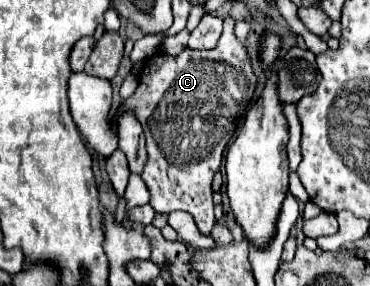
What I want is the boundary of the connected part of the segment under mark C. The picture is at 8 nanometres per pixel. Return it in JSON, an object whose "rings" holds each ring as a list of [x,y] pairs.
{"rings":[[[225,18],[223,34],[219,38],[219,44],[213,50],[185,48],[175,58],[169,54],[153,56],[139,74],[137,92],[133,94],[133,98],[123,100],[121,104],[123,110],[133,110],[139,116],[147,136],[147,164],[143,168],[143,180],[147,182],[147,188],[151,192],[153,210],[159,214],[169,214],[171,210],[189,212],[203,234],[209,234],[215,224],[213,192],[211,192],[213,176],[221,166],[225,146],[235,134],[235,128],[237,128],[235,116],[243,114],[243,110],[249,106],[255,92],[255,84],[257,84],[245,44],[235,38],[233,26],[235,26],[235,20]]]}

